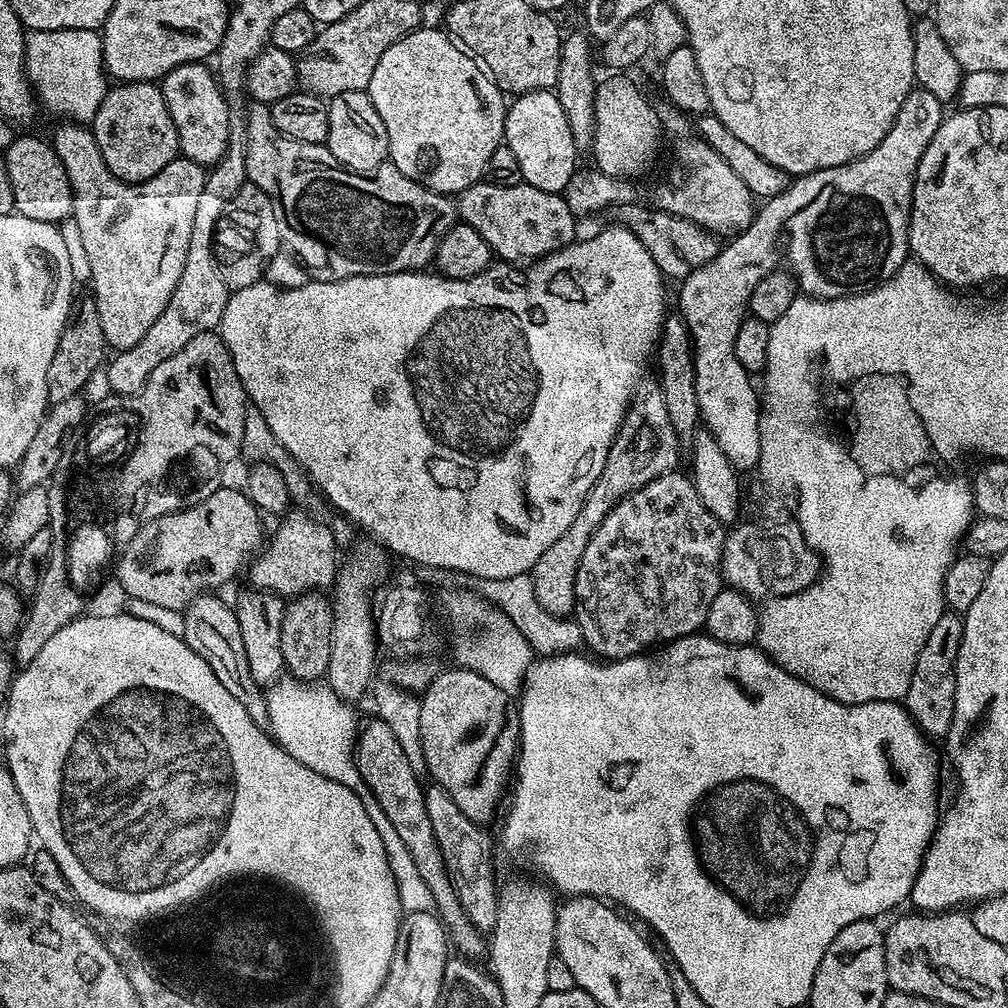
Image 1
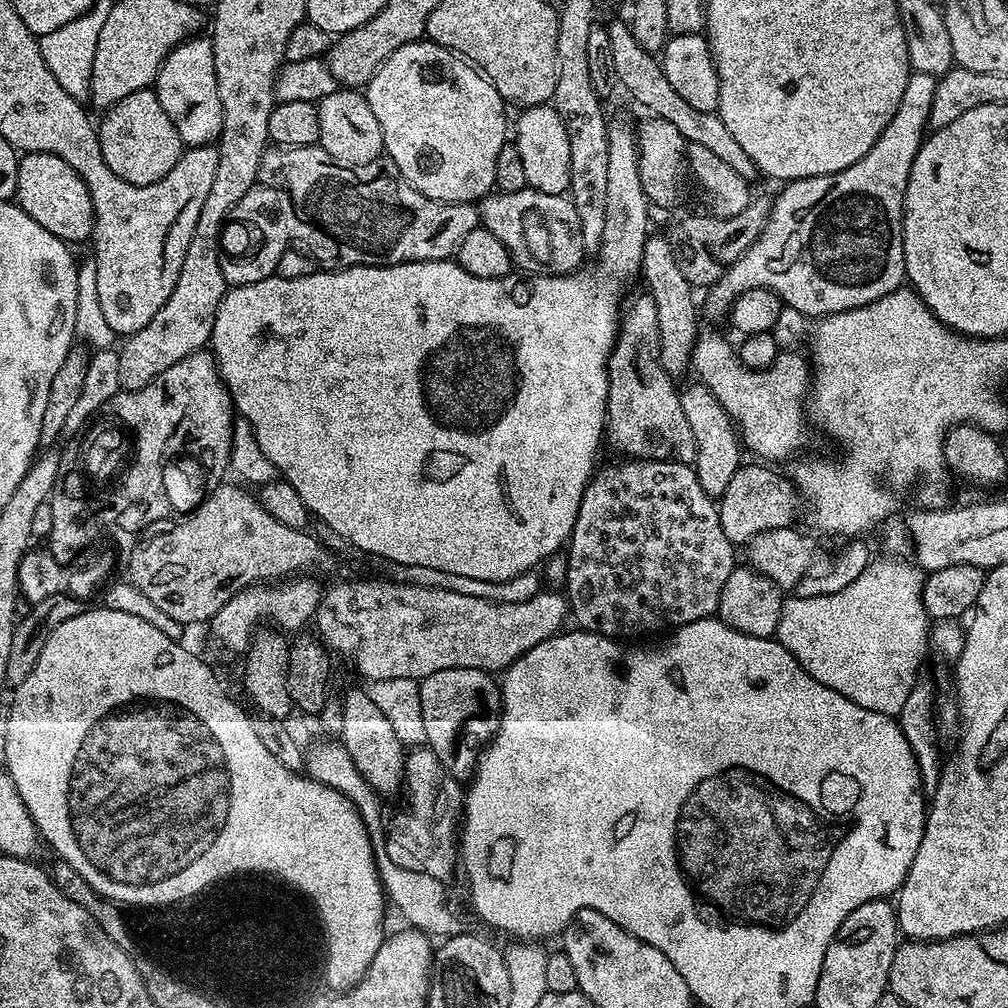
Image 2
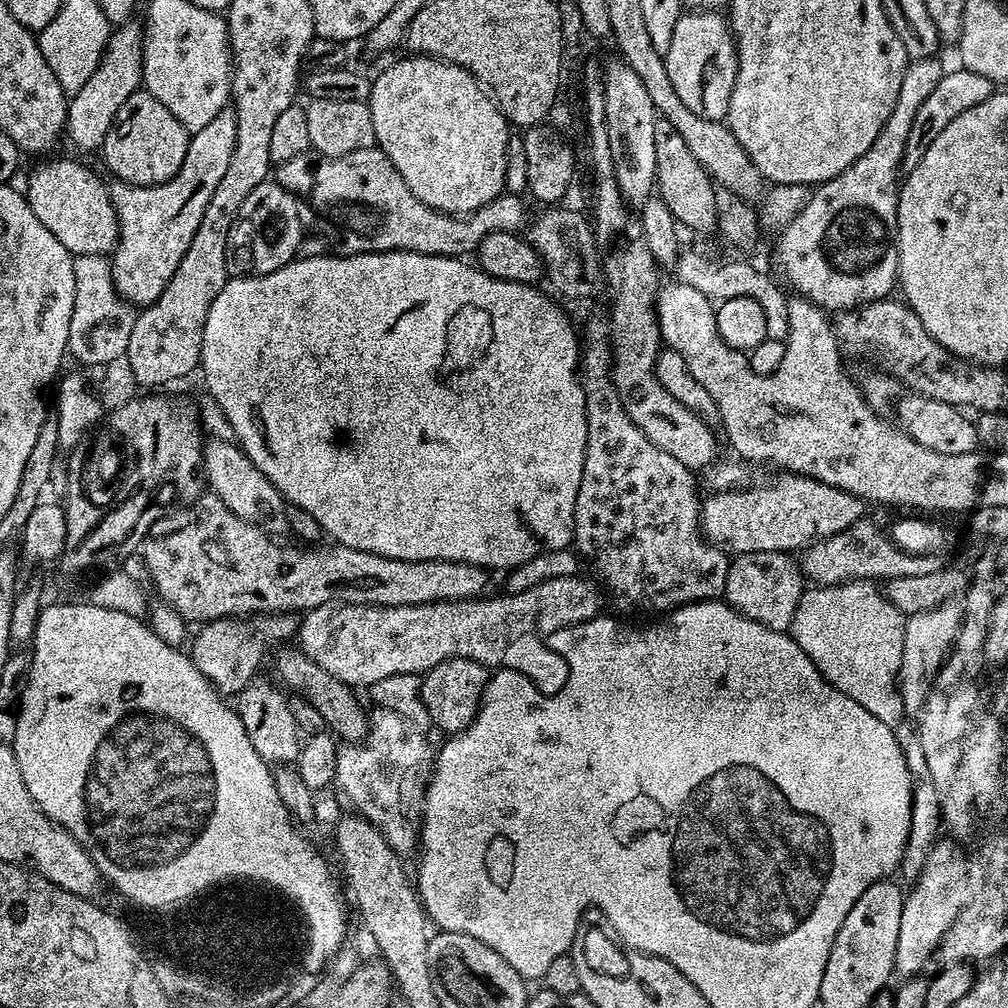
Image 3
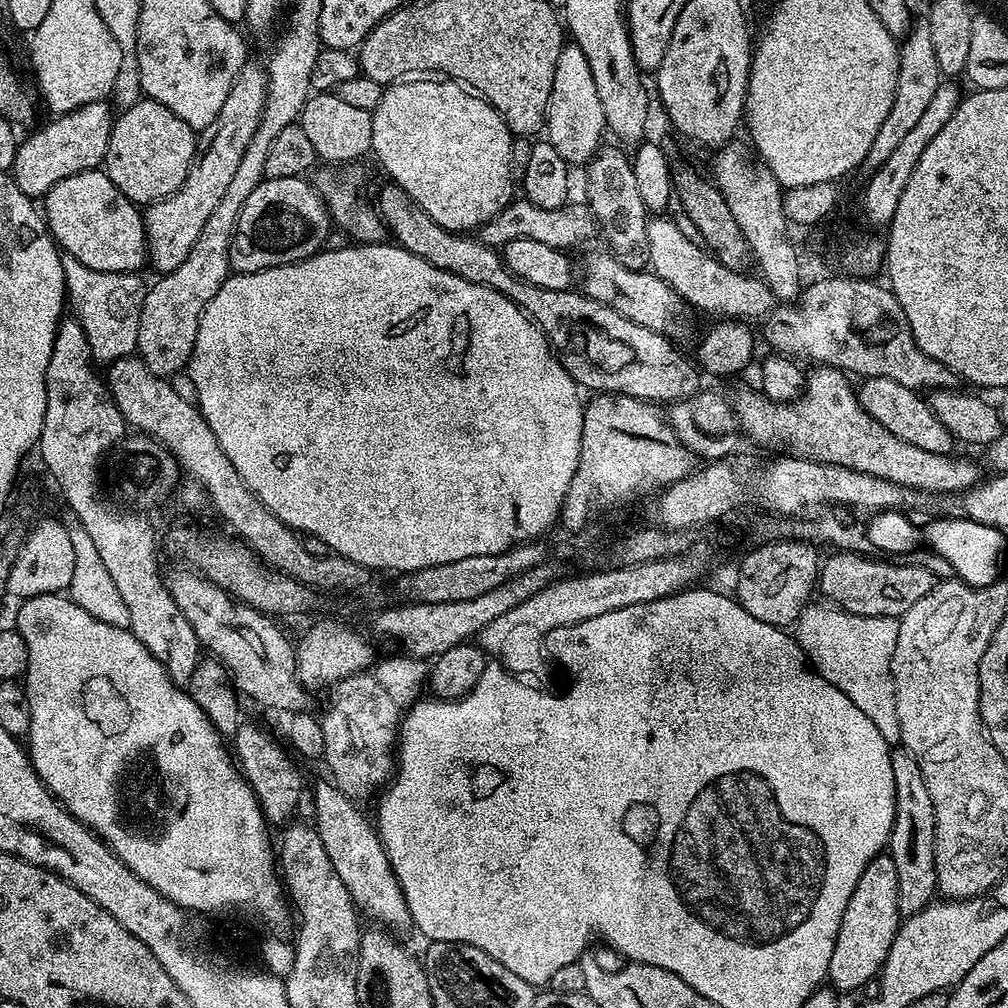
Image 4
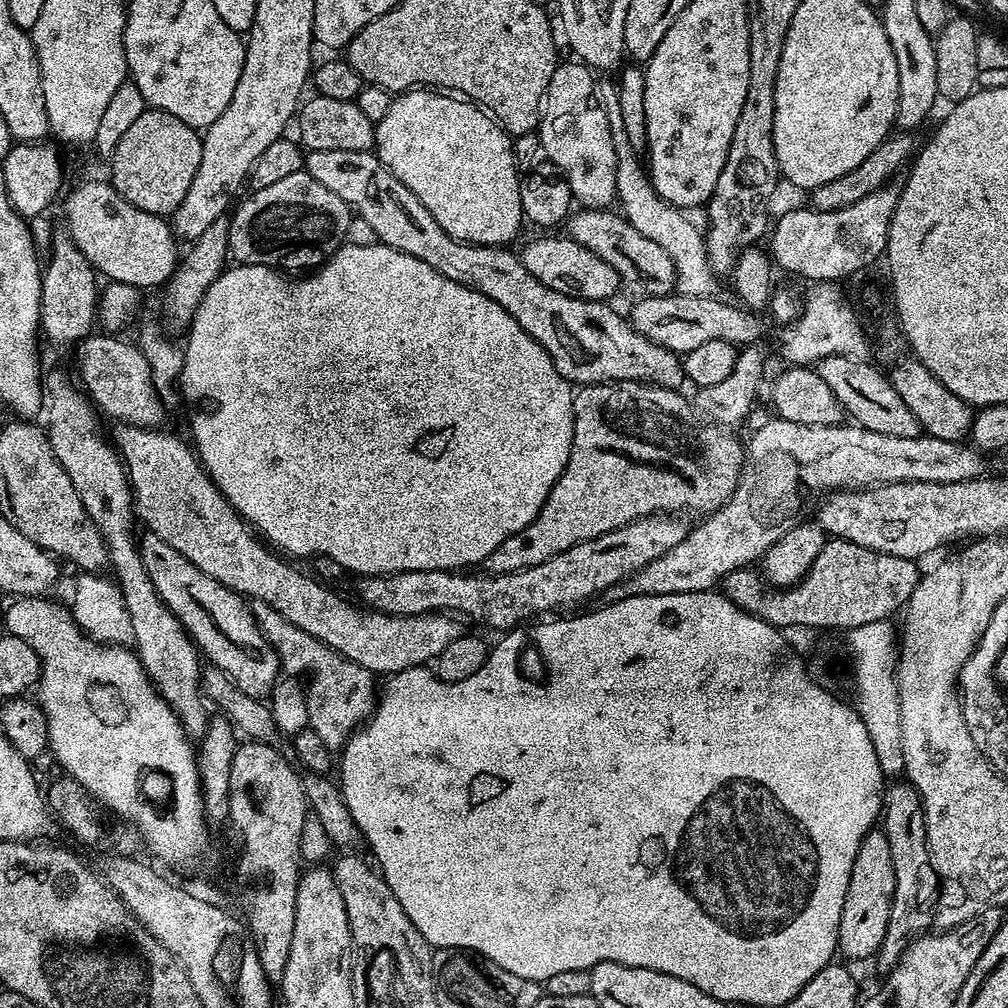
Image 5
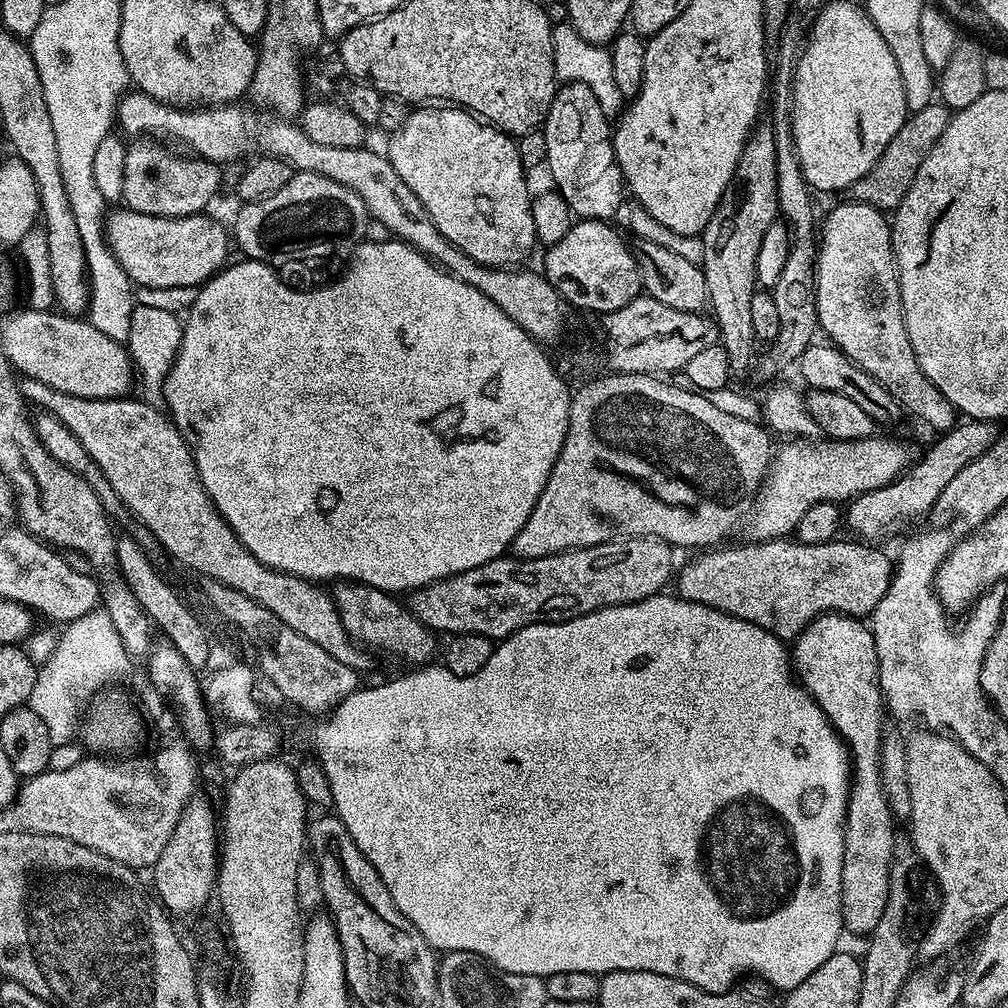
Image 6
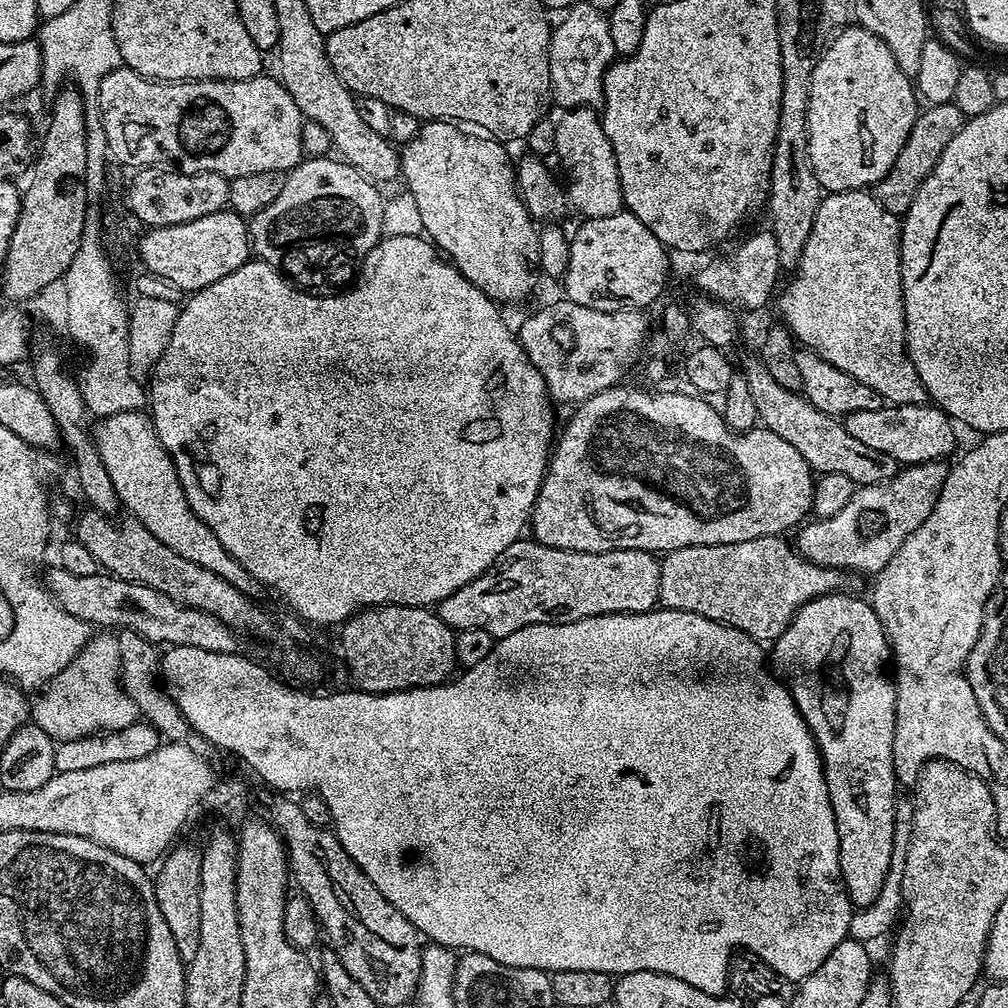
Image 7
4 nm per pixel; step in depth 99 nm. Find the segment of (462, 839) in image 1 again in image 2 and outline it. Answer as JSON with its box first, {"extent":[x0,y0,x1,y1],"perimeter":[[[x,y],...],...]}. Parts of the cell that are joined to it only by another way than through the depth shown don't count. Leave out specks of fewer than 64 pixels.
{"extent":[383,747,465,881],"perimeter":[[[413,747],[404,757],[404,775],[402,777],[402,793],[408,805],[389,819],[384,834],[383,852],[390,854],[390,862],[394,866],[402,866],[402,870],[411,872],[425,872],[438,880],[447,881],[448,864],[456,864],[458,860],[458,833],[462,823],[464,811],[465,789],[461,781],[455,780],[453,776],[438,762],[438,758],[429,748]]]}

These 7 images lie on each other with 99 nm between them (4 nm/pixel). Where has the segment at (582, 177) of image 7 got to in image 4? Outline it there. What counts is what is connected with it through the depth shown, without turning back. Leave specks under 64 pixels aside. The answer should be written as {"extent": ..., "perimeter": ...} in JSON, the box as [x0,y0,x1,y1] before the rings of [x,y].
{"extent":[544,41,606,165],"perimeter":[[[567,41],[558,54],[554,72],[554,84],[548,99],[544,132],[547,143],[558,150],[558,154],[569,164],[585,165],[600,147],[602,134],[606,130],[606,122],[602,114],[601,99],[595,89],[594,76],[590,64],[586,61],[581,47],[575,41]]]}

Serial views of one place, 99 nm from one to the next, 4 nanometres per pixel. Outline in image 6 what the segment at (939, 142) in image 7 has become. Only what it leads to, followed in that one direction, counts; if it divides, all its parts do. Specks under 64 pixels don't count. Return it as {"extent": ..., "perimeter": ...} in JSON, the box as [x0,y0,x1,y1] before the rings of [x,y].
{"extent":[850,102,950,214],"perimeter":[[[933,102],[922,106],[922,110],[911,113],[903,122],[902,130],[890,138],[886,150],[874,162],[872,169],[850,189],[851,199],[857,204],[874,206],[885,214],[891,213],[906,198],[906,190],[910,190],[910,182],[914,182],[914,174],[918,174],[918,166],[926,162],[926,154],[934,150],[934,142],[942,138],[942,130],[946,130],[950,109],[941,102]]]}

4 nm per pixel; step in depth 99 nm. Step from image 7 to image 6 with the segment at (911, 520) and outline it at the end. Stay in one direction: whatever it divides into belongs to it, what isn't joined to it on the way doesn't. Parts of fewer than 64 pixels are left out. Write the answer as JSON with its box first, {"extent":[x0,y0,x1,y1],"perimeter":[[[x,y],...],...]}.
{"extent":[846,420,1001,542],"perimeter":[[[969,420],[957,423],[939,437],[940,440],[924,457],[917,459],[894,482],[878,490],[857,496],[846,508],[846,524],[852,527],[851,535],[864,542],[880,542],[896,536],[911,520],[927,517],[938,502],[942,490],[954,482],[958,470],[970,466],[974,458],[982,458],[999,438],[1001,429],[991,420]]]}

